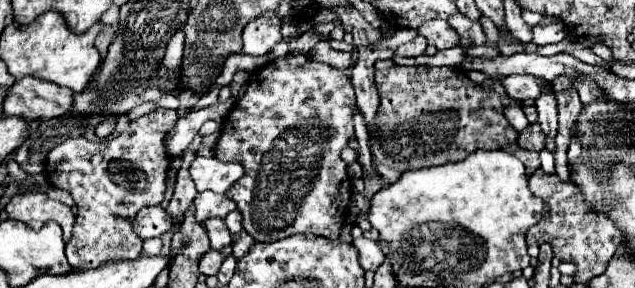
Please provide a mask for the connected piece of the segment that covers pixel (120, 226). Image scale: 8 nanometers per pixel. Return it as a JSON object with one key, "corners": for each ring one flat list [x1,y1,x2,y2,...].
{"corners":[[154,108,150,114,136,118,128,132,122,132,108,142,88,142,86,138,72,138,48,152,44,174,48,176,52,186,66,190,78,206,74,234,66,244,66,256,74,270,100,268,114,260,136,260,140,256,142,240,134,236,132,222,138,210,142,210,142,206,158,206,164,200,166,172,170,164,170,156,164,148,164,138,176,126,178,118,180,116,176,110]]}

